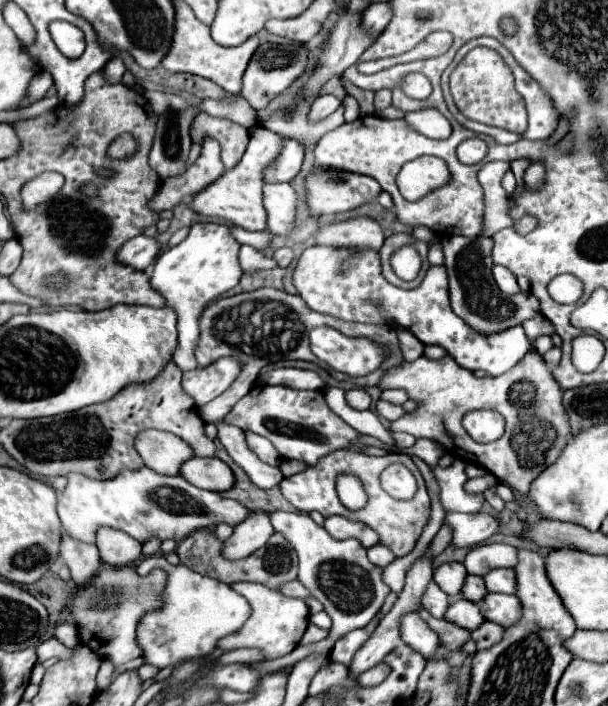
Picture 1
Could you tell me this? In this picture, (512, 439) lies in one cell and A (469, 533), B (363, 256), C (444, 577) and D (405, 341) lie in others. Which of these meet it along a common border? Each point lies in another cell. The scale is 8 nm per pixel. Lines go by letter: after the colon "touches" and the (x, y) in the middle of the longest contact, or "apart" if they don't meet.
A: apart
B: touches (508, 369)
C: apart
D: touches (414, 359)

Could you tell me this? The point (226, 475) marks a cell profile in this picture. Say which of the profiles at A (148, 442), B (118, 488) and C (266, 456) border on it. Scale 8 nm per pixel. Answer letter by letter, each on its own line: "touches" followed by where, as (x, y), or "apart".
A: touches (184, 462)
B: touches (196, 485)
C: apart

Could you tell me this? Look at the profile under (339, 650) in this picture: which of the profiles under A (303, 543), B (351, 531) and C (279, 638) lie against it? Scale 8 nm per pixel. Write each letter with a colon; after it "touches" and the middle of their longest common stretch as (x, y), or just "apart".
A: touches (348, 633)
B: apart
C: apart

